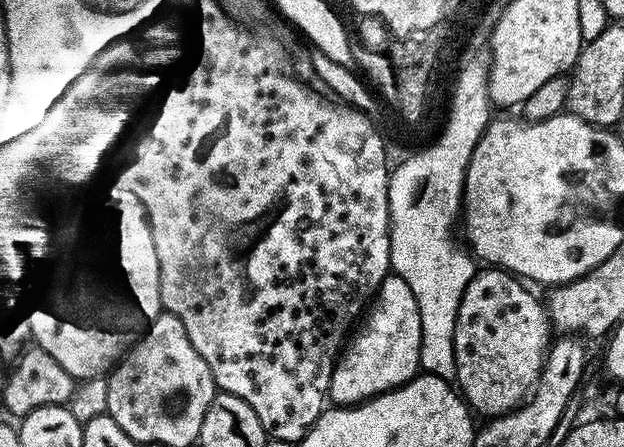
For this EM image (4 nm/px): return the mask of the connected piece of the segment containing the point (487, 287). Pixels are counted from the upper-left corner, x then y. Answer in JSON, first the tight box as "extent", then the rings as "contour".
{"extent":[454,268,554,420],"contour":[[[480,268],[458,304],[454,382],[469,407],[477,415],[485,414],[488,420],[520,406],[532,394],[543,372],[554,327],[548,321],[547,305],[527,288],[517,275],[503,268]]]}

